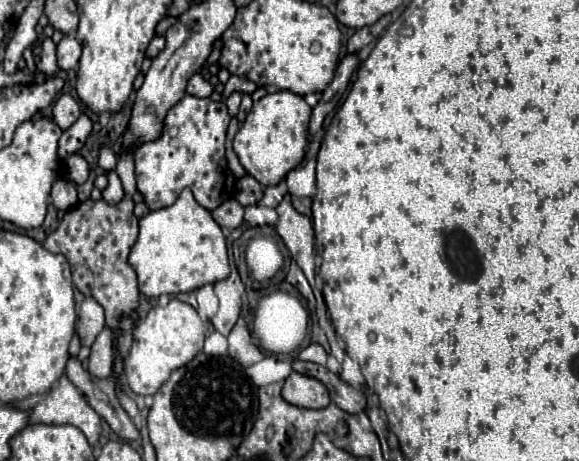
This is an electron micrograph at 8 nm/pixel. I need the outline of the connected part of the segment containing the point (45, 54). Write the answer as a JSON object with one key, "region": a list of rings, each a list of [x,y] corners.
{"region":[[[44,38],[42,46],[40,46],[40,54],[36,58],[36,68],[48,76],[54,76],[58,72],[58,64],[56,64],[56,44],[52,42],[52,38]]]}

